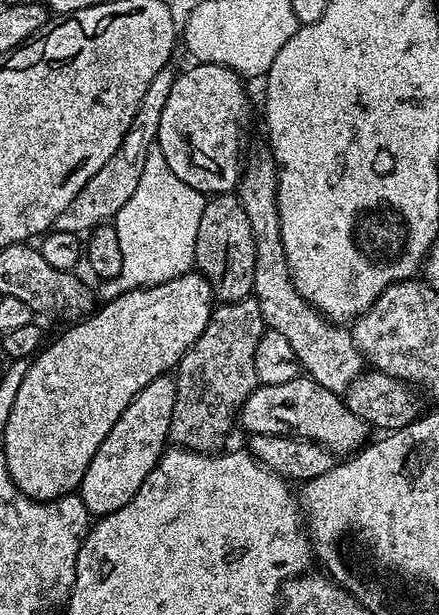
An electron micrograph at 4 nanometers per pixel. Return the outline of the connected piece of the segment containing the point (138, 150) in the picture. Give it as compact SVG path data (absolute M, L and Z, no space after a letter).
M169 66L155 74L155 78L151 78L151 86L147 86L147 94L143 94L143 102L139 102L139 110L135 110L133 126L123 138L119 150L115 150L115 154L111 154L107 163L91 177L91 182L87 182L87 186L83 186L83 190L75 194L75 202L71 202L71 206L67 206L67 210L63 210L59 218L55 218L54 229L76 233L80 233L81 228L92 230L97 225L112 221L117 211L126 205L139 185L148 148L154 143L159 130L159 118L163 118L163 106L167 106L167 97L171 94L174 79L175 72L172 72L172 67Z

